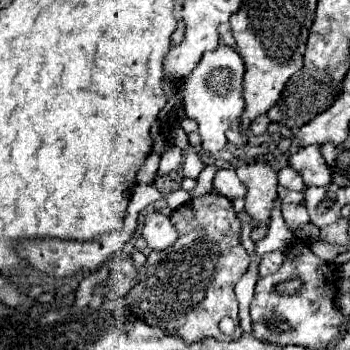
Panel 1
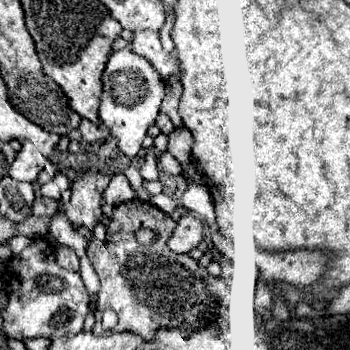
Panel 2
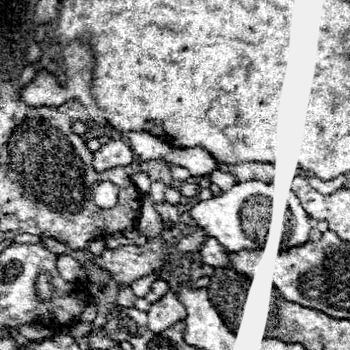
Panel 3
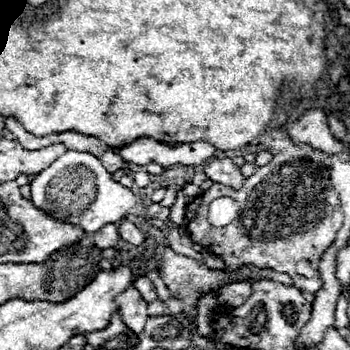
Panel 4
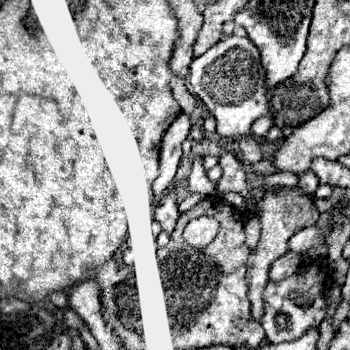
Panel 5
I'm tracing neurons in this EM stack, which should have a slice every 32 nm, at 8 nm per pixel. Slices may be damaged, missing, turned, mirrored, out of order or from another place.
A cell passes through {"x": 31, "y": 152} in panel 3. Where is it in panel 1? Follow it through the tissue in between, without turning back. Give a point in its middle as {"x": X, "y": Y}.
{"x": 188, "y": 289}

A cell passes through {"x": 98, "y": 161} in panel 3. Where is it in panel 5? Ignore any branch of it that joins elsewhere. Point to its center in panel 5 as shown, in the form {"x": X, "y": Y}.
{"x": 167, "y": 212}

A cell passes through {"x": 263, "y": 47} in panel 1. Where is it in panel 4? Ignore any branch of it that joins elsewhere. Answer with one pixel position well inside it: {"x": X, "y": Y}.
{"x": 3, "y": 226}

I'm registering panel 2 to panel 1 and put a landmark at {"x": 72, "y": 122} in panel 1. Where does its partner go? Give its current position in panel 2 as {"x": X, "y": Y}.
{"x": 287, "y": 128}

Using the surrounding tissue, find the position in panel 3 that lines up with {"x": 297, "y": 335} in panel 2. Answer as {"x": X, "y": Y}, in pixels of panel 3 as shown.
{"x": 10, "y": 57}

